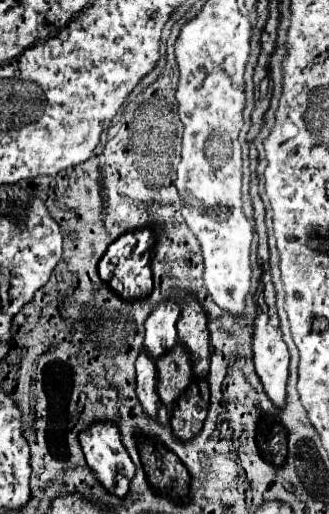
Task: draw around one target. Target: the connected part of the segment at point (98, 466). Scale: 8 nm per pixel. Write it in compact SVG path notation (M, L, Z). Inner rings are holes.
M105 422L105 424L97 424L97 426L91 426L89 430L85 430L81 436L79 436L79 442L81 442L81 448L83 448L83 454L85 454L85 460L89 464L89 468L93 470L95 478L99 480L99 484L111 492L113 496L117 498L125 498L127 492L129 492L129 486L131 486L131 478L135 476L135 464L133 460L129 458L121 438L119 438L119 430L117 426Z

